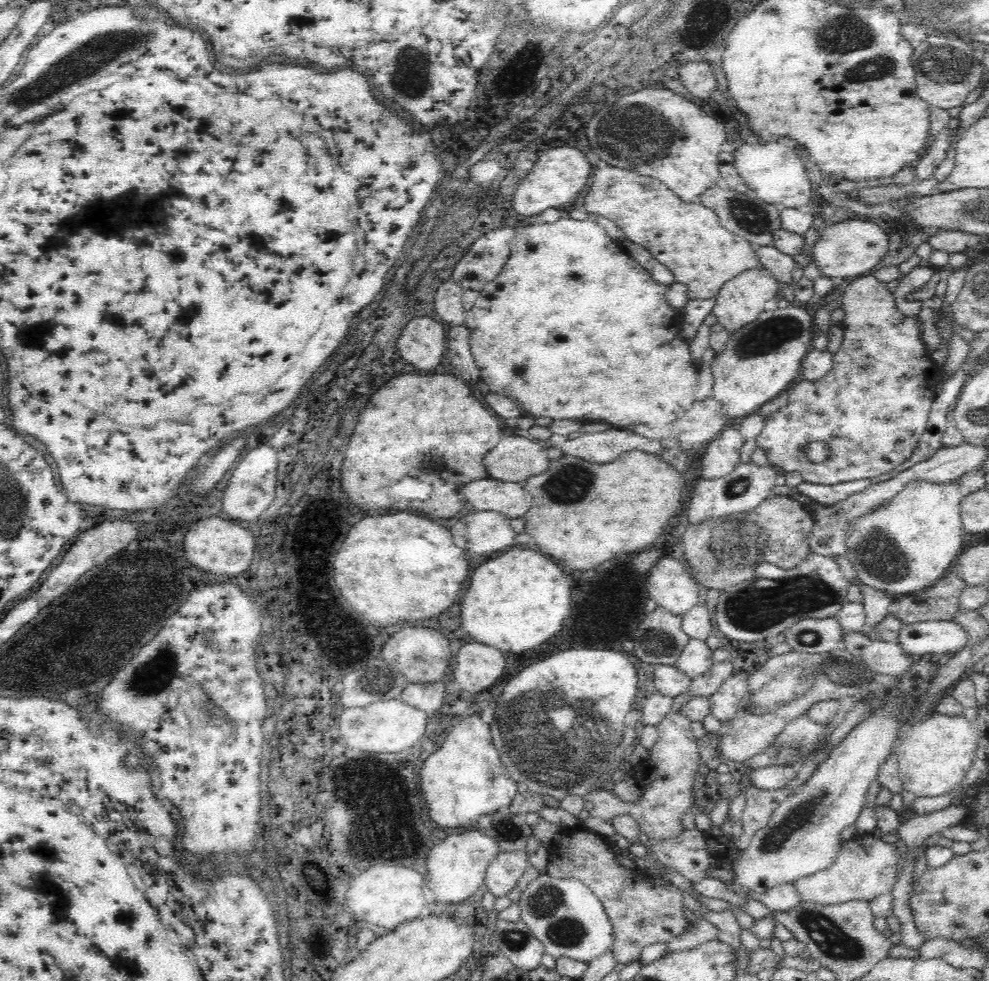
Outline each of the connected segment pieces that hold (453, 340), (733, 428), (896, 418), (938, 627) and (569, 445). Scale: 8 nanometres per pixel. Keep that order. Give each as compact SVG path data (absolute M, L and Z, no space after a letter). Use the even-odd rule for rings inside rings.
M465 324L450 327L447 338L448 358L466 382L478 383L481 374L471 353L470 333L471 330Z
M728 425L704 448L702 455L702 480L716 480L730 475L740 464L740 448L744 438L738 425Z
M874 274L857 277L845 288L842 298L845 317L840 324L844 329L843 341L833 354L832 370L814 382L801 379L794 382L788 388L786 406L767 416L766 424L756 438L757 446L765 450L768 461L779 470L784 473L796 471L807 482L832 486L888 474L911 457L926 430L941 367L932 359L922 340L920 319L902 314L895 306L892 293ZM814 441L828 445L826 462L814 464L808 460L806 447Z
M928 620L904 624L898 635L898 643L906 654L931 654L962 650L972 639L968 633L953 620Z
M610 427L604 432L582 432L581 436L567 439L561 446L564 455L577 456L596 464L614 462L622 453L634 450L658 455L663 451L663 444L659 440L649 439L622 428Z

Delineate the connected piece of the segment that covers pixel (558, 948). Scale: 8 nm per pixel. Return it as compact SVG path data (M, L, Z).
M541 874L525 887L518 903L521 906L521 921L530 927L537 940L544 945L545 954L549 954L555 959L566 956L588 963L590 960L608 953L613 948L613 926L602 901L592 893L586 884L578 879Z

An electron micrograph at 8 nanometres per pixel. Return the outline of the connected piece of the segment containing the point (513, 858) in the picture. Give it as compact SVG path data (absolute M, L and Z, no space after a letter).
M526 849L500 851L488 865L483 889L496 896L507 896L516 886L528 863Z

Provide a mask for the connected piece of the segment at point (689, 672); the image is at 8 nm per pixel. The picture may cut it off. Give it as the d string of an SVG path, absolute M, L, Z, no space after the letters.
M689 638L675 662L675 667L688 678L696 678L704 674L714 663L712 651L712 648L706 645L706 641Z

